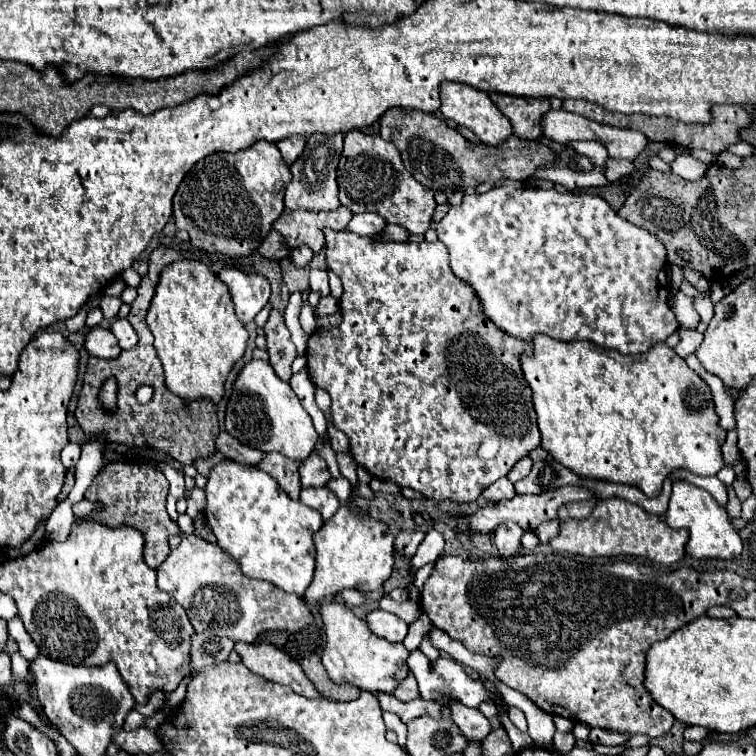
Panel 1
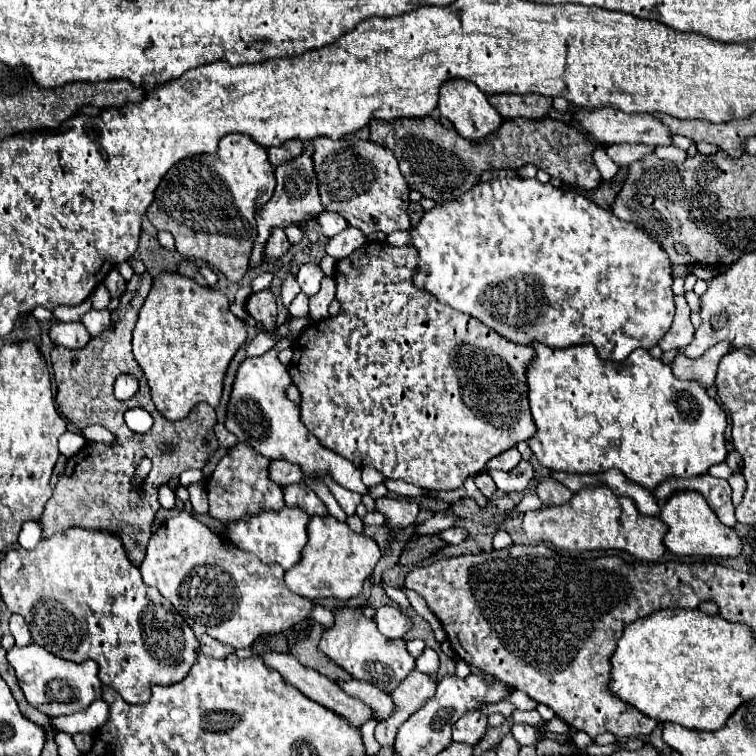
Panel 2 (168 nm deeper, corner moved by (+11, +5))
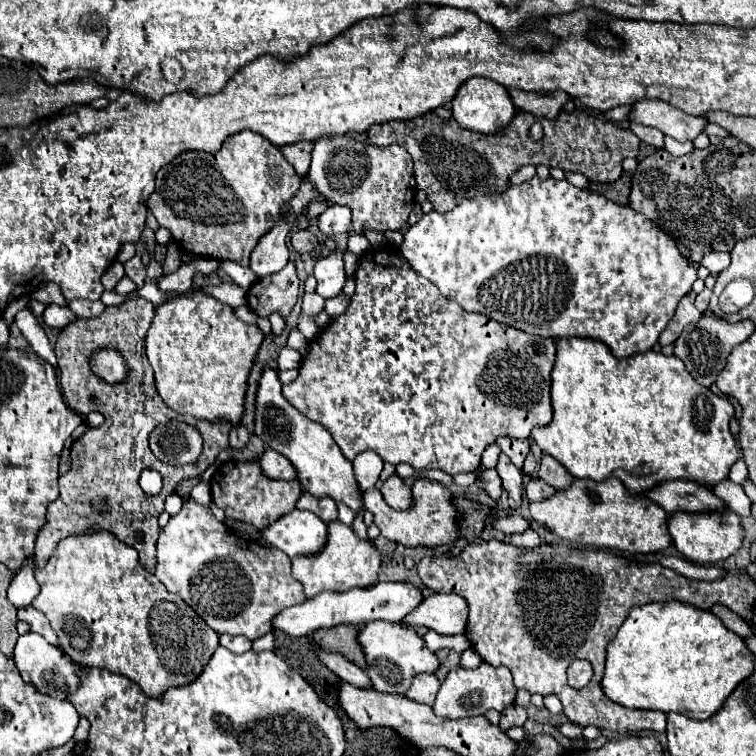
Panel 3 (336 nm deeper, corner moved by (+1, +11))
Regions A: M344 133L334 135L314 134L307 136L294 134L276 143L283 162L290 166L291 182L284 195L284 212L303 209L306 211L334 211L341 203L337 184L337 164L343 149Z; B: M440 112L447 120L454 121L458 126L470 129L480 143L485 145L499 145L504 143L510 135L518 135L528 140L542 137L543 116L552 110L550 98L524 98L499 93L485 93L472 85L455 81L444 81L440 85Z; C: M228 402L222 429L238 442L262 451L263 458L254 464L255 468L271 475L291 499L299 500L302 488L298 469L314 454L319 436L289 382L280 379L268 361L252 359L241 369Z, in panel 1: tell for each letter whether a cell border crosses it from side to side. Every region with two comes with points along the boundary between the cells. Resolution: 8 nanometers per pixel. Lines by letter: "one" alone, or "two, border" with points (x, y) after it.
A: two, border (306, 138), (302, 152), (290, 166)
B: two, border (488, 94), (490, 100), (508, 118), (514, 133)
C: two, border (264, 454), (276, 451), (293, 461), (300, 462)

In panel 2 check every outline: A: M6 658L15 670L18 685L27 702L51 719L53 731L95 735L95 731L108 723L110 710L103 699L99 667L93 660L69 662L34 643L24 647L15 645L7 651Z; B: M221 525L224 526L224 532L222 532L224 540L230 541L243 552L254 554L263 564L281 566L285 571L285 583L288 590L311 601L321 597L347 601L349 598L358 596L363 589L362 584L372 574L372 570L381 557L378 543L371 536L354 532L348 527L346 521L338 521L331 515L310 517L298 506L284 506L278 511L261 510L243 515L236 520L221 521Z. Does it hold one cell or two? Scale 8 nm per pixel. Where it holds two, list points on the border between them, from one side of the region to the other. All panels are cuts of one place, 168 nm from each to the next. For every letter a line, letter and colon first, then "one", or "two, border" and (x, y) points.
A: two, border (102, 699), (97, 698), (79, 711), (50, 718)
B: two, border (310, 517), (306, 525), (307, 541), (301, 558), (285, 571)

